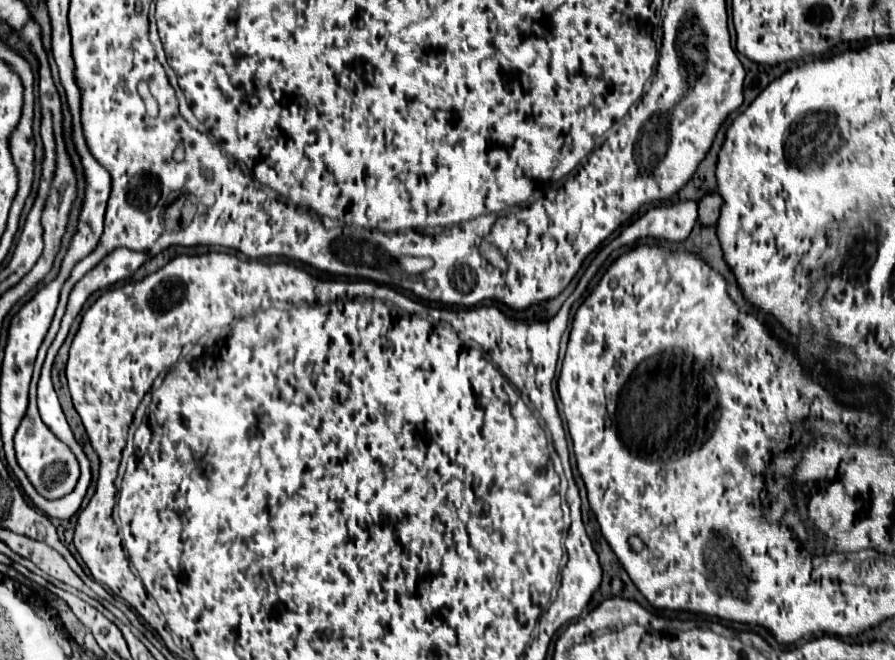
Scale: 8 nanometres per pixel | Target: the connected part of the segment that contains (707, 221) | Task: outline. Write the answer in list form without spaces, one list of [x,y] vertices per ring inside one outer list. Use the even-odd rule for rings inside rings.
[[[714,192],[714,194],[706,194],[700,202],[698,202],[698,222],[702,226],[714,226],[720,218],[720,208],[722,208],[722,198]]]

